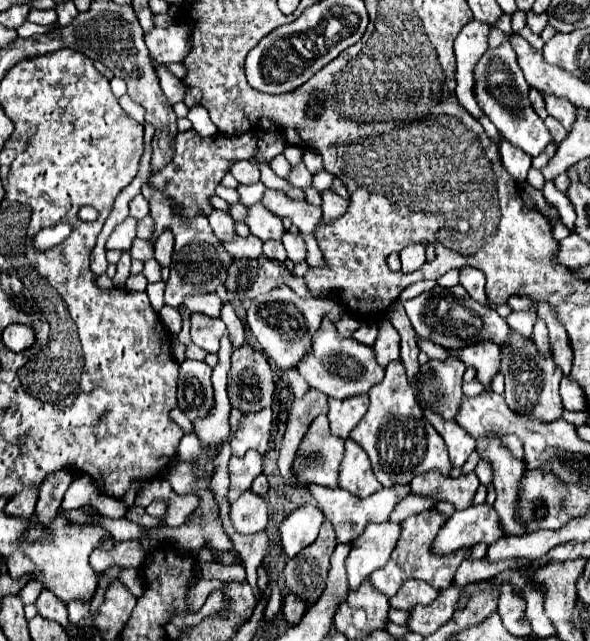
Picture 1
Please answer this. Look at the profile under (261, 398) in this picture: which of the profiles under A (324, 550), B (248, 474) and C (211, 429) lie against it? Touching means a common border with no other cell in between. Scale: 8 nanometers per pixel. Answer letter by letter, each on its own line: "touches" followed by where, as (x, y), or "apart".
A: apart
B: apart
C: touches (227, 380)

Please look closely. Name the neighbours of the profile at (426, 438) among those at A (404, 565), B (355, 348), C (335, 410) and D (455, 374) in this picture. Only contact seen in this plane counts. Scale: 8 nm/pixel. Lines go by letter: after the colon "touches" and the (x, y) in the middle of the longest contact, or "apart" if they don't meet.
A: apart
B: touches (378, 382)
C: touches (362, 416)
D: touches (415, 397)

